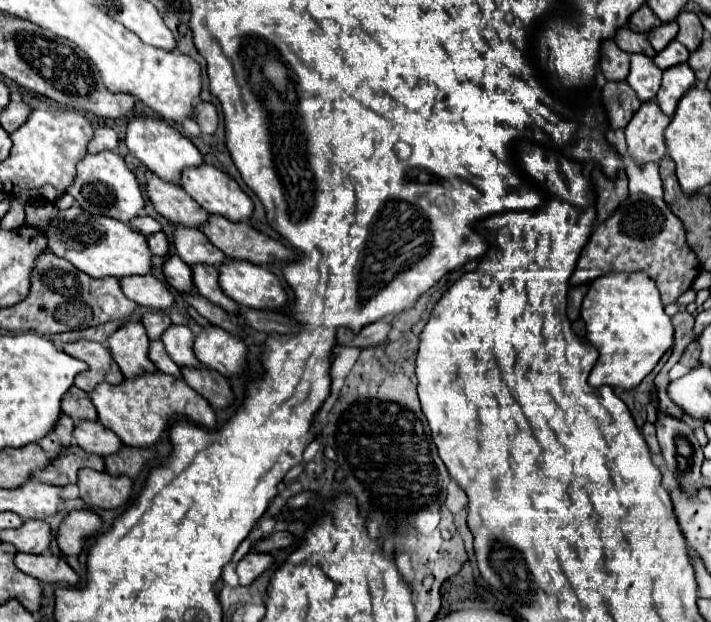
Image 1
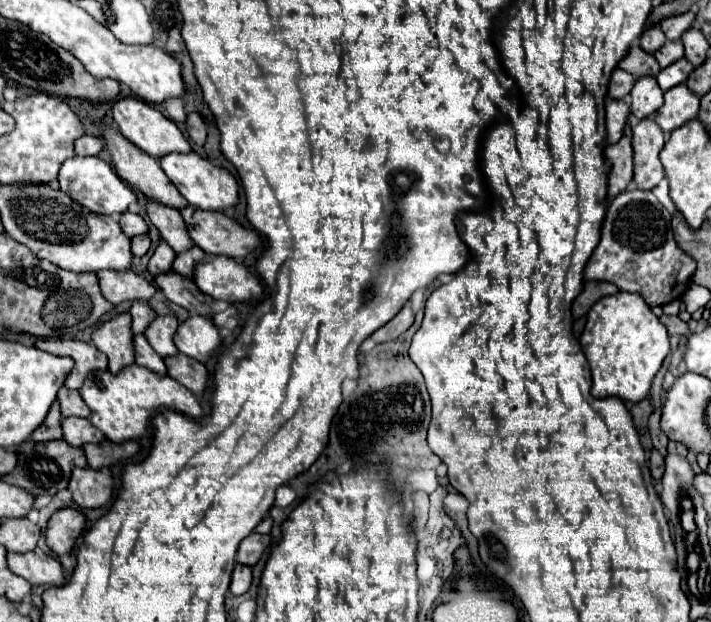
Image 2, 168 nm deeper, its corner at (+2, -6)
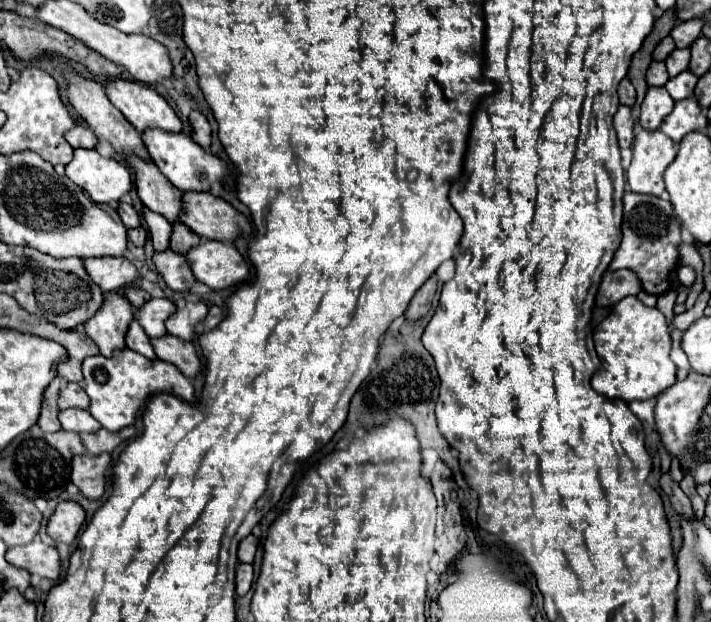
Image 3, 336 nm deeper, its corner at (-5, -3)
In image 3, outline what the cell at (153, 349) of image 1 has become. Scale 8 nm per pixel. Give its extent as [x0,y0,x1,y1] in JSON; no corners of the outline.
[126,319,156,359]

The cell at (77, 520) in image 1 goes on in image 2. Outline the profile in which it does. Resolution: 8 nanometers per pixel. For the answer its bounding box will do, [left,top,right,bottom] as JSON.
[47,508,85,556]

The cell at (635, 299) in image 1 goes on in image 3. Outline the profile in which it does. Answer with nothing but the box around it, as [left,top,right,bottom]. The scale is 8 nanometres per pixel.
[592,297,676,403]

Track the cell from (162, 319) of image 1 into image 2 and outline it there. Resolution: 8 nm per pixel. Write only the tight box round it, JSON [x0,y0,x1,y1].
[131,302,157,334]

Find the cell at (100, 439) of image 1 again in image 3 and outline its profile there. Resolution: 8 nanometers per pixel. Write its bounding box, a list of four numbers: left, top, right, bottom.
[58,409,102,433]

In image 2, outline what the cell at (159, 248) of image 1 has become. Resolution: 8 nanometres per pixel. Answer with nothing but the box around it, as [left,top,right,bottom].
[131,236,151,256]

